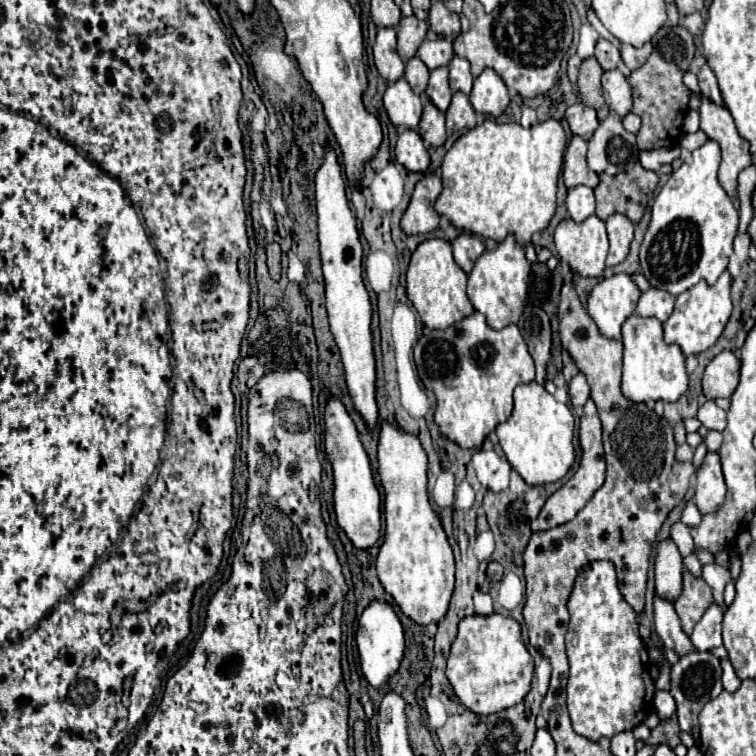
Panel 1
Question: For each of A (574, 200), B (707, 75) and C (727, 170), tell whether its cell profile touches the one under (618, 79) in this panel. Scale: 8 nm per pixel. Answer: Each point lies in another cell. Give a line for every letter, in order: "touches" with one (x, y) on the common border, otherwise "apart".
A: apart
B: apart
C: apart

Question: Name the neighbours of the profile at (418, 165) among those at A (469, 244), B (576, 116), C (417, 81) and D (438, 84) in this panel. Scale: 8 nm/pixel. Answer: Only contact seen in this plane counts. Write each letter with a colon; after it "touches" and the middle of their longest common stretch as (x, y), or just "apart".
A: apart
B: apart
C: apart
D: apart

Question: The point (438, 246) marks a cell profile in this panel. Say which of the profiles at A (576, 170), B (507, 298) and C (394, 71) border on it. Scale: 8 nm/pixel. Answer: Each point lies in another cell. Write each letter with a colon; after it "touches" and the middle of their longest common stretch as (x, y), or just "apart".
A: apart
B: touches (467, 294)
C: apart

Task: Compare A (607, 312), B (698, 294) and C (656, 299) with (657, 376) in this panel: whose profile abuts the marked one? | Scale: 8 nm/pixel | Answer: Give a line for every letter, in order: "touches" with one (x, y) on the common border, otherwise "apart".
A: touches (622, 324)
B: touches (672, 343)
C: touches (649, 317)

